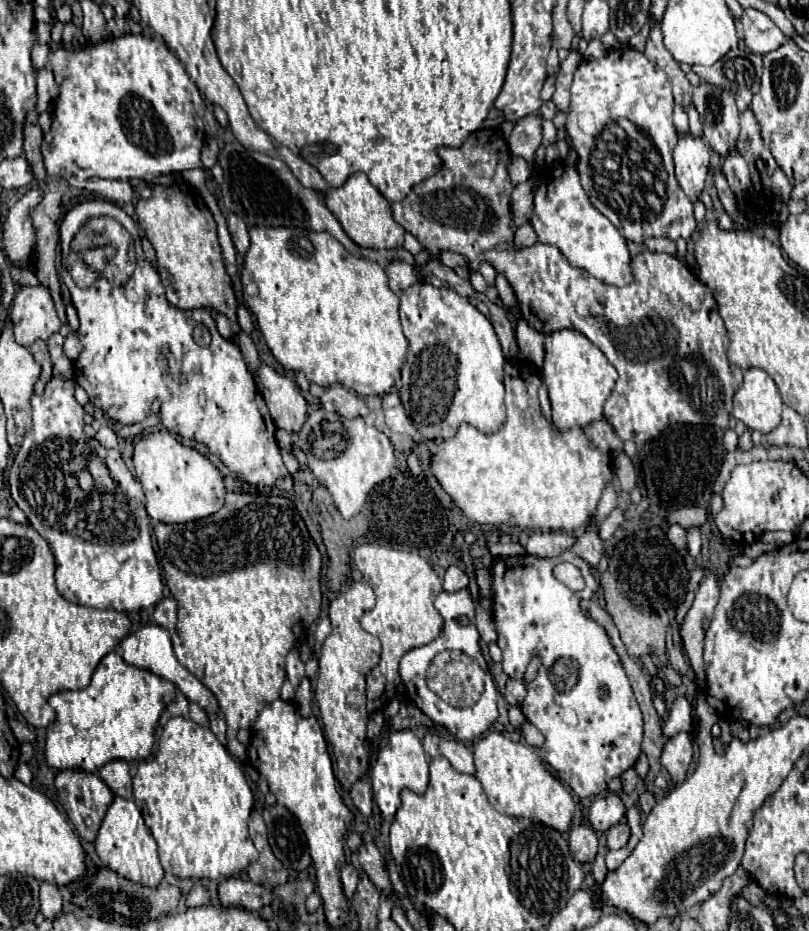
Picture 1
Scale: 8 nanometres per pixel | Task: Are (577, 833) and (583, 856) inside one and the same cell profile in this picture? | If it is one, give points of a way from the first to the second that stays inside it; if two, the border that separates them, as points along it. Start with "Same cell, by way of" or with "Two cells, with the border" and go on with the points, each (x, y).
Same cell, by way of (584, 845)

